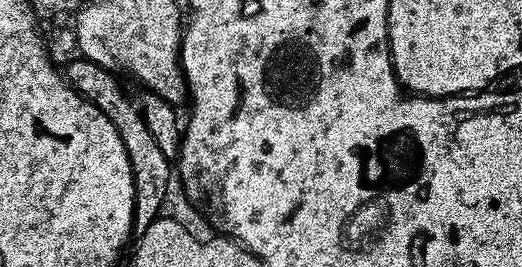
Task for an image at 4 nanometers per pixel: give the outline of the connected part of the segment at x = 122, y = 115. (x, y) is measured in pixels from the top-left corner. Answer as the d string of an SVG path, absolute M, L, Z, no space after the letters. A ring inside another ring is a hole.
M84 58L76 59L71 61L69 65L64 65L63 75L68 80L69 85L84 100L91 100L99 110L103 110L103 114L107 114L107 118L111 118L115 130L119 130L133 171L133 185L135 186L133 223L138 229L145 228L149 224L151 214L158 211L156 208L160 206L161 199L165 196L165 167L167 167L167 161L162 151L156 146L155 138L148 132L147 123L141 116L141 109L133 100L132 102L129 101L128 94L121 89L121 84L117 81L120 79L110 69L99 66L95 62Z

